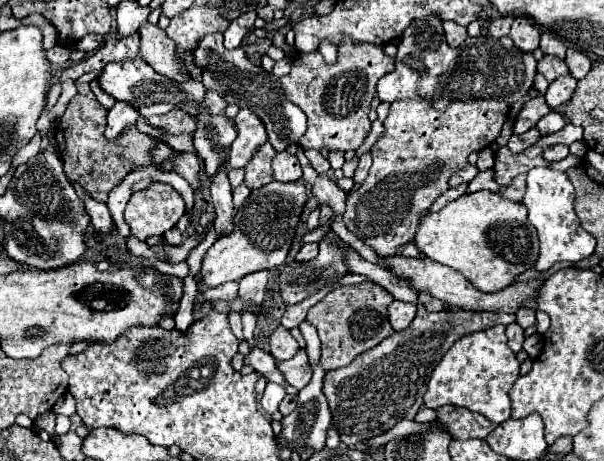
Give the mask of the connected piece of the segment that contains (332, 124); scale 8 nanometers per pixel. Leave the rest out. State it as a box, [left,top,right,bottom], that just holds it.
[280,38,394,150]

